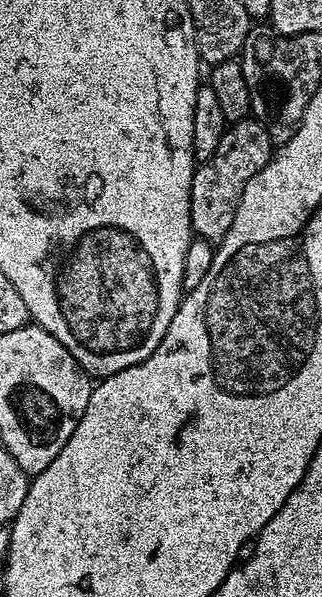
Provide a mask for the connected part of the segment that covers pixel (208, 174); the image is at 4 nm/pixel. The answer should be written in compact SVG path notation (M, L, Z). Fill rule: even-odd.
M251 117L231 124L225 130L214 157L203 160L192 175L190 185L190 221L193 232L213 245L226 237L230 225L234 225L234 213L238 213L238 201L254 177L272 159L274 144L264 126Z

